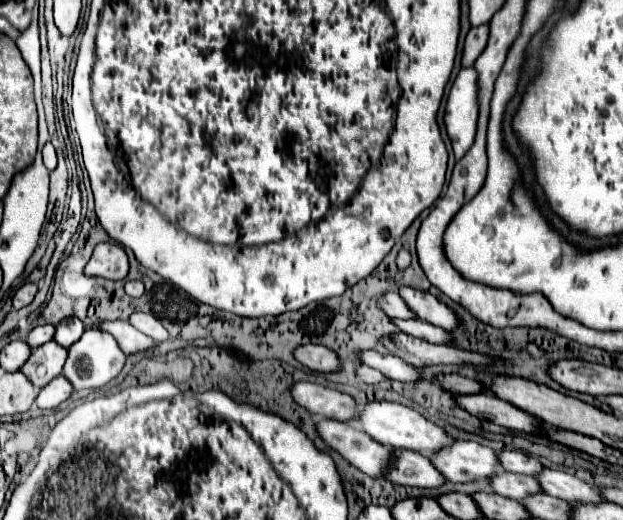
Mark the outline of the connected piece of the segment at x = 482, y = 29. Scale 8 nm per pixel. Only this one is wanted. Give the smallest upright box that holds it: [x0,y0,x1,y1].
[461,23,489,67]

